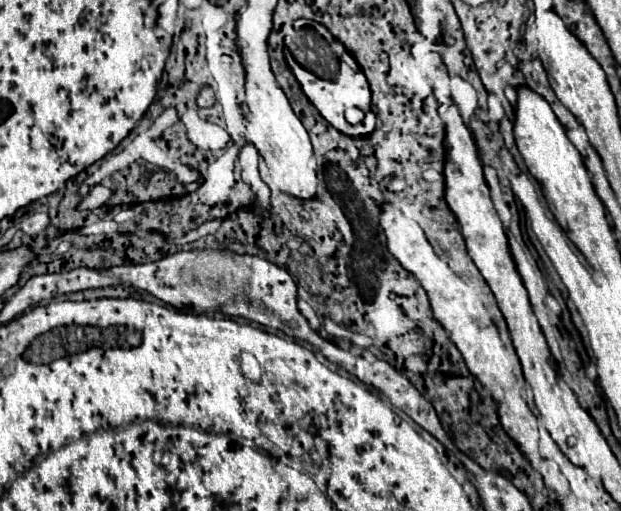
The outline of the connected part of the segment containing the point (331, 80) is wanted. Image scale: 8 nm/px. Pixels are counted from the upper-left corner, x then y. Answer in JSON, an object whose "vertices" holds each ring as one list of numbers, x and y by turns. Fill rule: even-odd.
{"vertices":[[327,30,321,32,321,38,325,42,329,42,329,46,331,46,331,60,333,60,331,66,335,66,335,68,321,68,321,66,315,68,313,66,313,70,311,70,311,68,301,66,293,56,287,56,289,66,295,72,295,76,297,76,299,84,301,84,305,96,309,98,309,102,319,110,319,114,333,128,337,128,341,134,347,134,347,136,369,136,375,130,375,114,371,110,371,90,369,90,369,82,367,82,363,70,359,68,359,64,355,62,355,58,351,56,351,52,347,52,341,42,337,42],[351,106,359,108,365,114,365,122,351,126,345,120,343,112,345,112,345,108,351,108]]}

